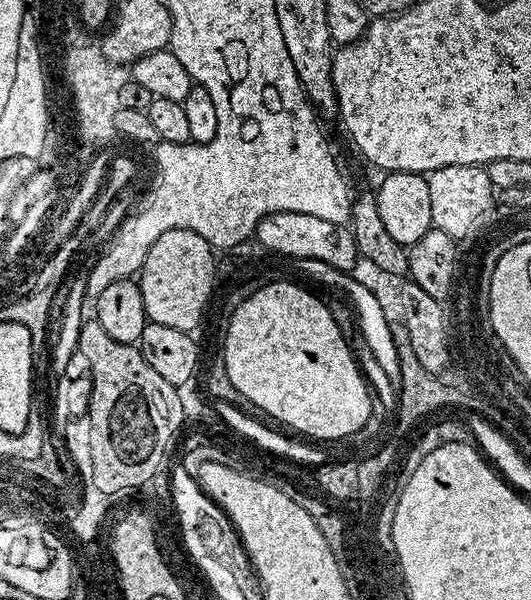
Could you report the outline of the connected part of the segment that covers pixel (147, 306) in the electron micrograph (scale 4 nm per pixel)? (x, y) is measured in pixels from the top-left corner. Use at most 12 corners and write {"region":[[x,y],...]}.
{"region":[[162,232],[138,271],[147,321],[189,332],[212,294],[213,247]]}

